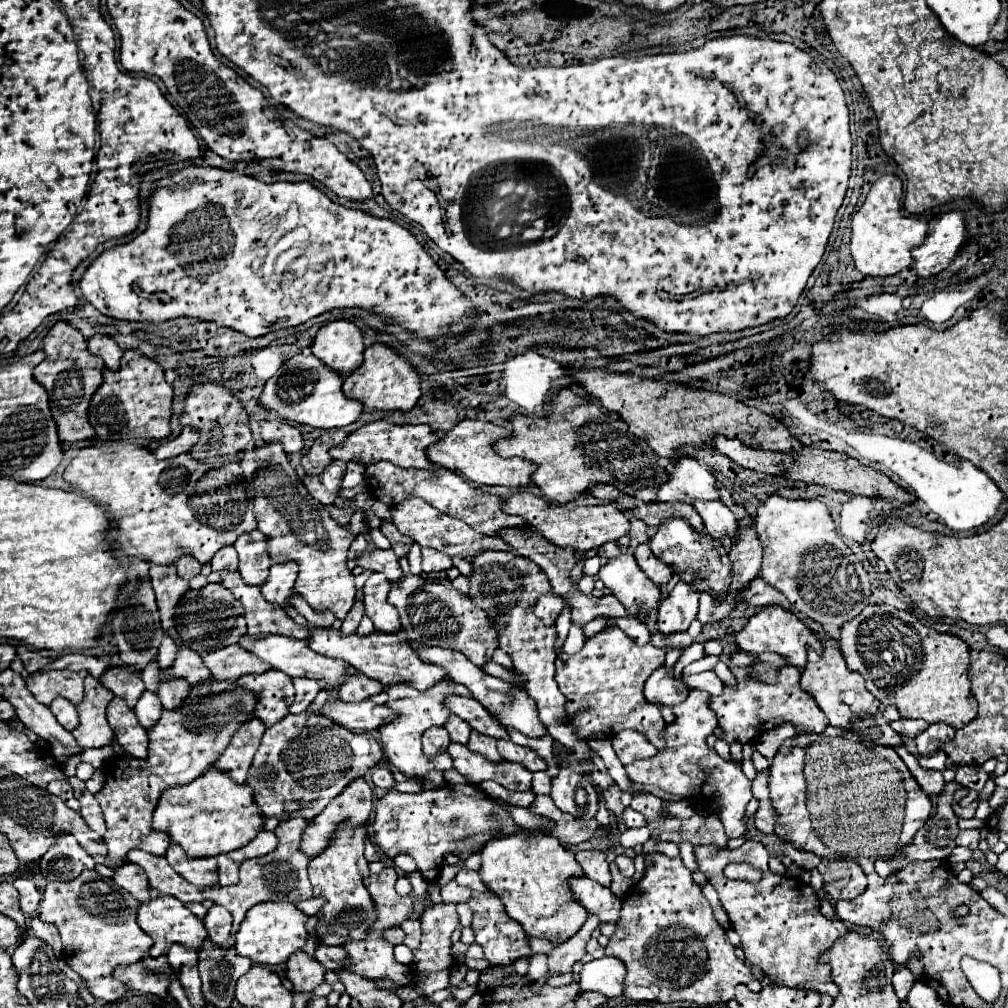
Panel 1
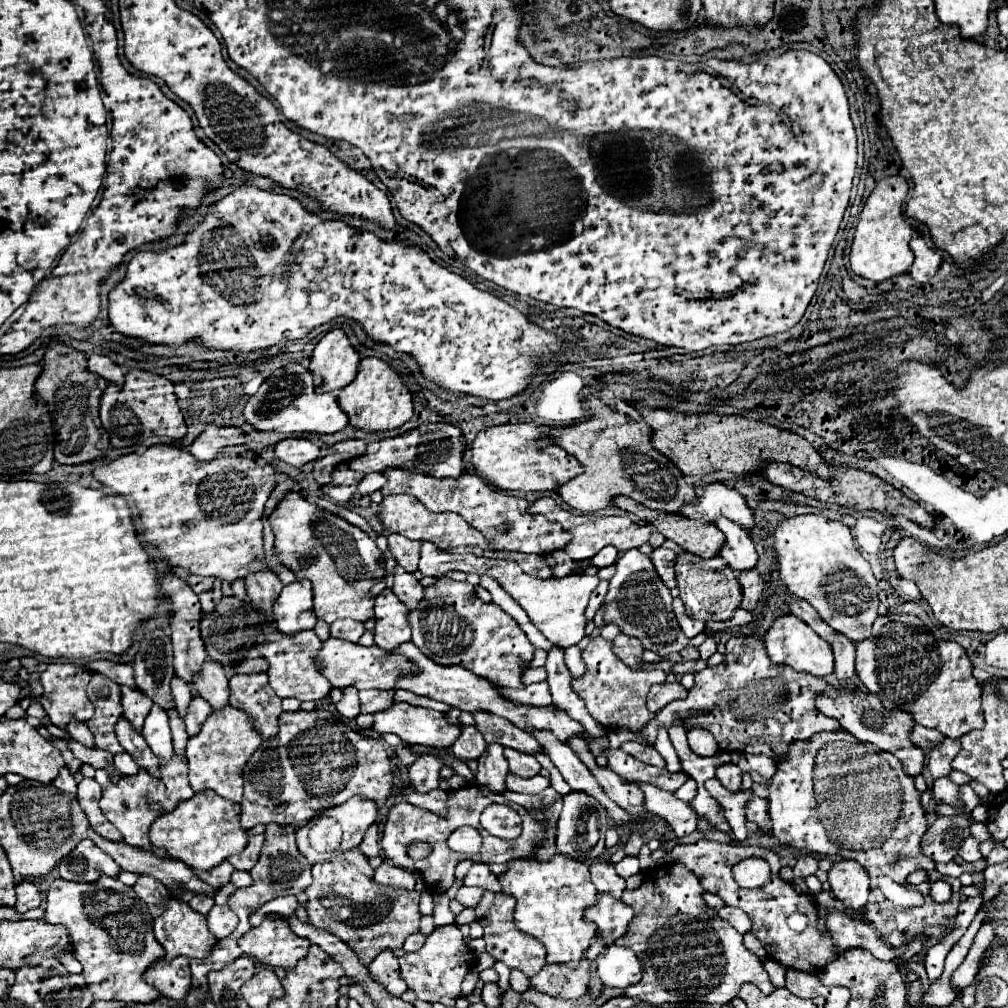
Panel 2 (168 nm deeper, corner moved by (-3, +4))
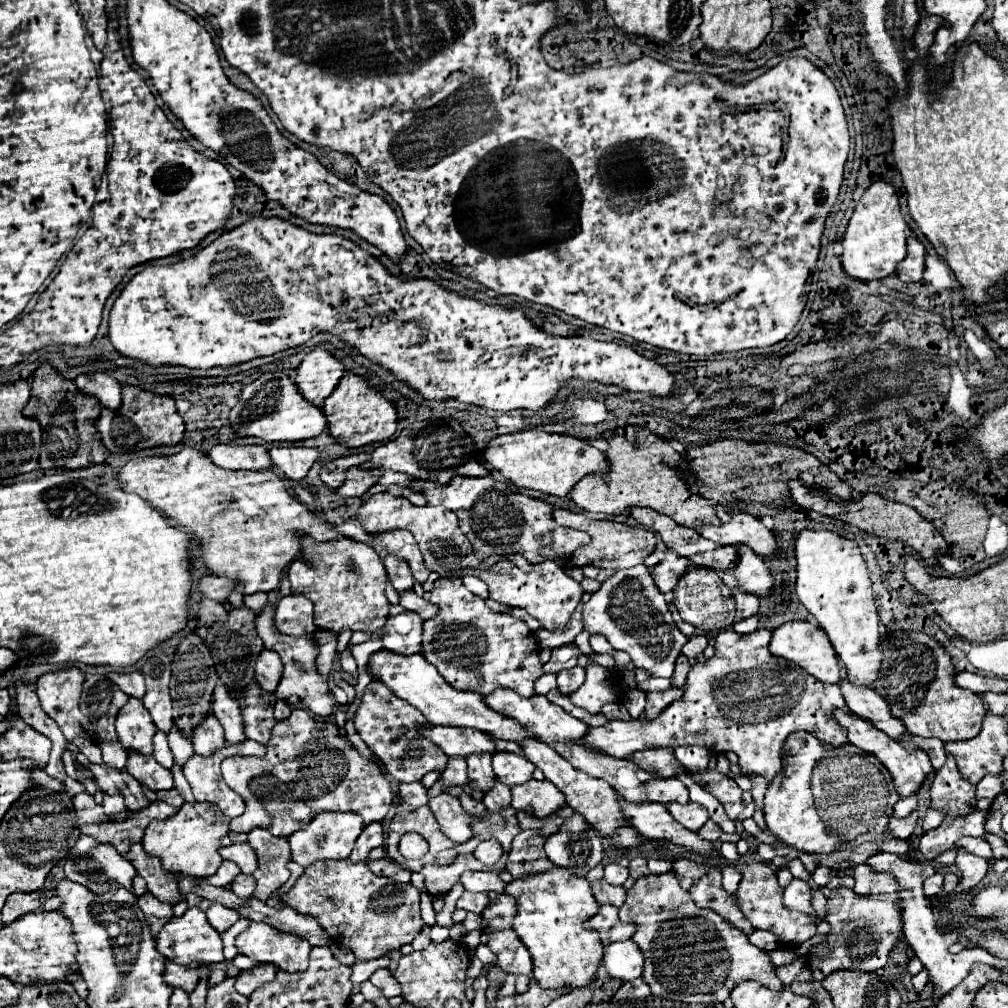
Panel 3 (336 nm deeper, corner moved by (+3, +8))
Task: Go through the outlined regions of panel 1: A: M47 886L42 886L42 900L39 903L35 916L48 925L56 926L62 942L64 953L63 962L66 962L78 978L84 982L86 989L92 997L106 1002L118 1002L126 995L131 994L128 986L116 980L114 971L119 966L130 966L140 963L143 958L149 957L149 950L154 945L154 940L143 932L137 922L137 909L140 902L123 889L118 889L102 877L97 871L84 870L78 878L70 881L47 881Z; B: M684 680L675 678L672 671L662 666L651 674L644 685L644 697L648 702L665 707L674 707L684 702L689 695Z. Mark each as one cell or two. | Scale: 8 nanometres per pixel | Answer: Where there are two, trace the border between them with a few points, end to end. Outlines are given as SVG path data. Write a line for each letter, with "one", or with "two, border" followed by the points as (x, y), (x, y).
A: one
B: one

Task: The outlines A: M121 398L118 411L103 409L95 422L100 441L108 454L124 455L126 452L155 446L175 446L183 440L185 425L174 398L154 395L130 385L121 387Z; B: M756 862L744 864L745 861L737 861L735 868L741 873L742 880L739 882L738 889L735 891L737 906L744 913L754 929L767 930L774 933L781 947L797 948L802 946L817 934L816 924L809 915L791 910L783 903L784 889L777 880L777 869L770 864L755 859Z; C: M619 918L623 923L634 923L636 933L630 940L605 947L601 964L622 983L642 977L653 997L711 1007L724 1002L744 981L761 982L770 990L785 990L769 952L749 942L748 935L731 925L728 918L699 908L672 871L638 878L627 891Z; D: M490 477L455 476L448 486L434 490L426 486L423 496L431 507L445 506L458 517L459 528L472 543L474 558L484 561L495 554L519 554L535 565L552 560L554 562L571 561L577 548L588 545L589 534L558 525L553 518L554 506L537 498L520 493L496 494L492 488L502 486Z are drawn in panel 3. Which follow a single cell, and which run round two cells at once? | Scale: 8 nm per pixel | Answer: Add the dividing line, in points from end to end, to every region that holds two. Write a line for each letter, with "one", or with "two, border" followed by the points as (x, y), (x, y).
A: one
B: one
C: two, border (630, 939), (641, 949), (644, 956), (642, 976)
D: one

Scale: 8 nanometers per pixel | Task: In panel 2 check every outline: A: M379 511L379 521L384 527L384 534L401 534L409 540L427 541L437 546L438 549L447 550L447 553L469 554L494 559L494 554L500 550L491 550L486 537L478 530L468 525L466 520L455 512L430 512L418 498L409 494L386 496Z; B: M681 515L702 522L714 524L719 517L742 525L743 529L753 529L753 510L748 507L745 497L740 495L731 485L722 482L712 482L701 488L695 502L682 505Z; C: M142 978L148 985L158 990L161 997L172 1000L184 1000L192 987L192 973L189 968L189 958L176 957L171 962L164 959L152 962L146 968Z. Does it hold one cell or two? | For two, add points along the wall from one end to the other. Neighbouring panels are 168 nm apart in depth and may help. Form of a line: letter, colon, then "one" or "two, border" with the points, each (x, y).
A: one
B: one
C: one

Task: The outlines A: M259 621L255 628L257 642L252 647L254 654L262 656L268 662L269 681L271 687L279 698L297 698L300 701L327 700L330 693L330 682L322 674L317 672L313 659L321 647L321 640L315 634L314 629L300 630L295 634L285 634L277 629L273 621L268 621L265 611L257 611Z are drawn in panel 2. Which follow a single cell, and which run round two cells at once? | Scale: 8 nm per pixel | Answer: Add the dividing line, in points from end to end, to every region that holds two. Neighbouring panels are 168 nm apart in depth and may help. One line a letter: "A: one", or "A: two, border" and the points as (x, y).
A: one

